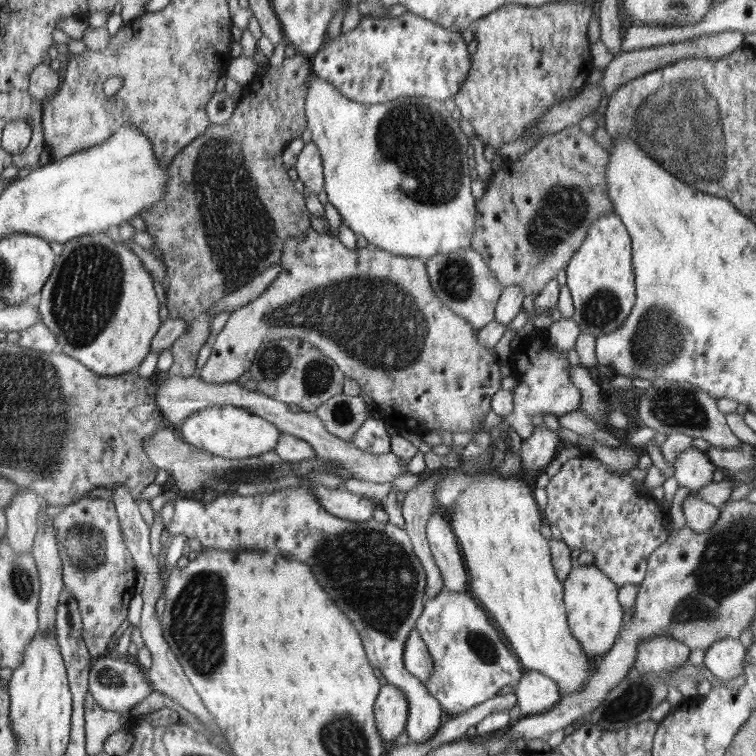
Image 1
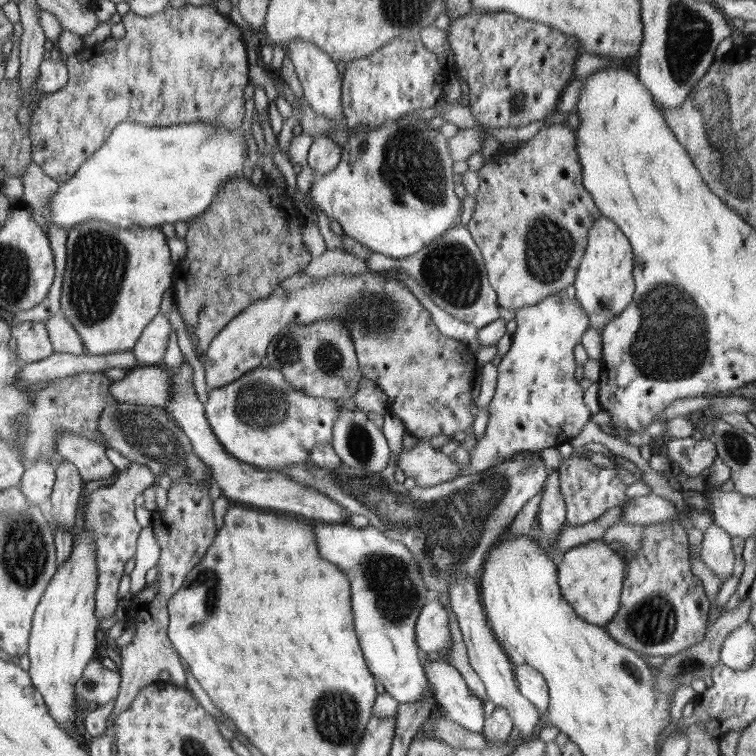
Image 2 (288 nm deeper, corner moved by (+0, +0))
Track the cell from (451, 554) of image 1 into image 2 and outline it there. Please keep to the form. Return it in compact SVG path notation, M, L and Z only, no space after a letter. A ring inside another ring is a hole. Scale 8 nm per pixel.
M469 576L453 578L451 590L449 590L449 606L453 608L453 612L457 616L461 638L463 638L463 644L465 644L465 650L467 650L467 658L469 658L469 666L473 668L473 672L479 676L481 684L485 686L487 700L493 702L495 708L499 706L499 708L503 708L509 714L513 726L519 730L521 740L535 738L533 732L535 732L535 724L539 722L541 714L517 690L515 674L511 672L511 662L503 654L503 648L497 644L497 640L493 636L493 630L489 628L487 614L485 614L483 604L481 604L481 592L477 588L477 582L471 580Z

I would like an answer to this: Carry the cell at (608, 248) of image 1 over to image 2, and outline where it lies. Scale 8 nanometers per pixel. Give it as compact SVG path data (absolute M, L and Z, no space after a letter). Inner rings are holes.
M601 216L587 234L587 246L573 280L575 300L587 312L589 328L603 330L603 326L611 318L619 316L631 304L631 298L635 292L633 266L635 266L635 258L633 258L633 248L627 236L621 234L613 222Z

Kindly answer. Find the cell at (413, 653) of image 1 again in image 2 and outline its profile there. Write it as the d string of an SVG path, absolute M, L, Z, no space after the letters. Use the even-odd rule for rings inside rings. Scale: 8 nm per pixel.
M421 660L423 674L433 684L433 700L441 714L461 728L481 734L483 732L483 702L477 700L465 686L461 674L445 660L425 662Z

